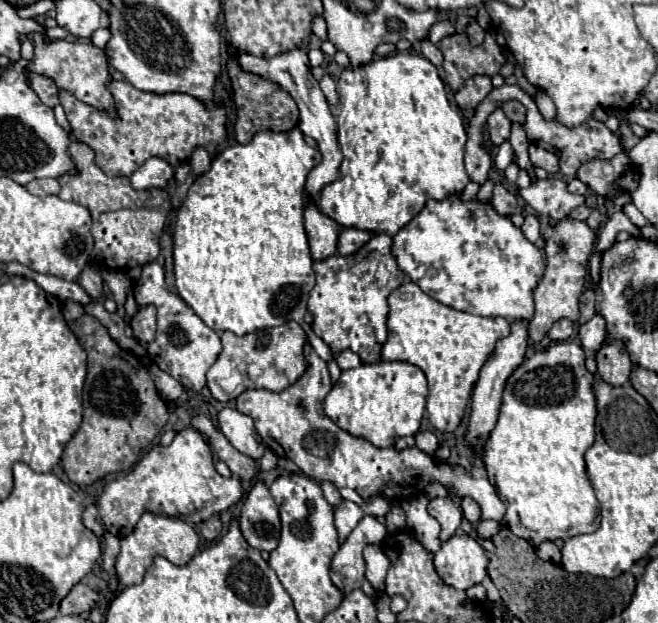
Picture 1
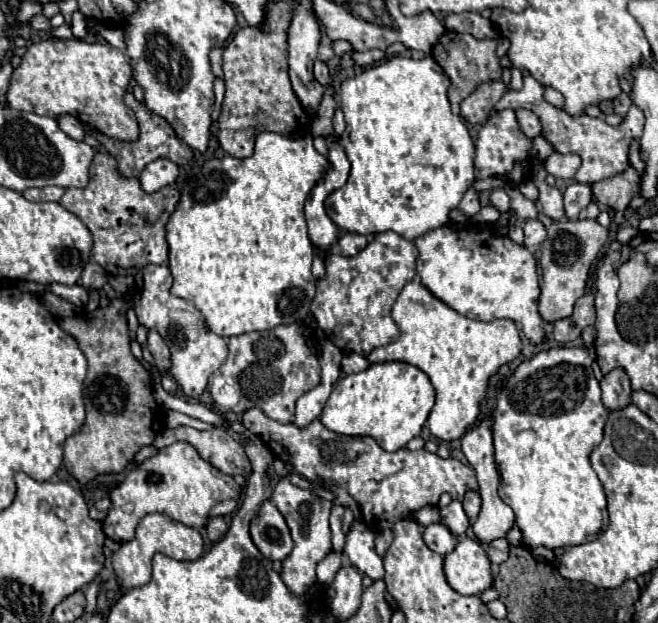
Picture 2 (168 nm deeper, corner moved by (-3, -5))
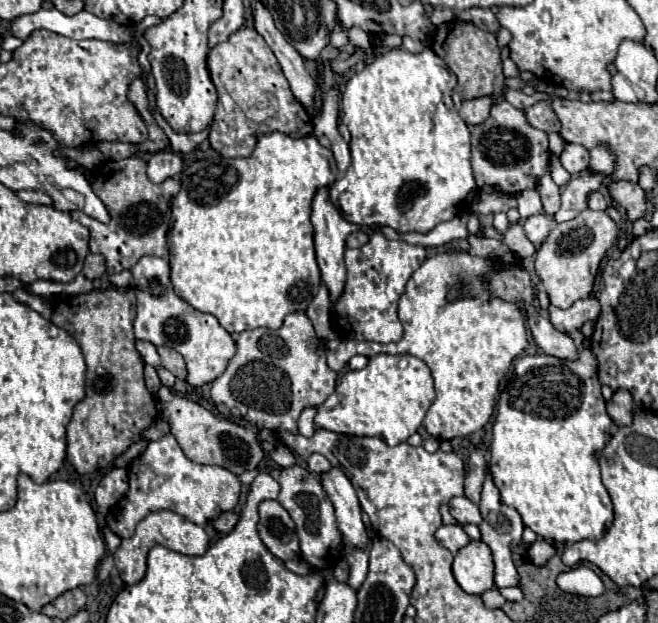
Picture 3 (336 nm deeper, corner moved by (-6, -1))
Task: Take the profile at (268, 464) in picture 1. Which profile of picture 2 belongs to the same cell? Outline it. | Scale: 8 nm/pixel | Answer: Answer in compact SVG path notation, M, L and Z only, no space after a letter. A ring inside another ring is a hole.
M267 500L251 522L251 538L269 560L285 560L293 550L293 540L281 512Z

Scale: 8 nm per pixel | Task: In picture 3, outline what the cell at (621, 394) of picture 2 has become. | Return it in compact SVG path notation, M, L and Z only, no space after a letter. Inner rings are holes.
M614 390L612 398L606 402L606 408L616 424L630 424L634 414L634 400L628 390Z

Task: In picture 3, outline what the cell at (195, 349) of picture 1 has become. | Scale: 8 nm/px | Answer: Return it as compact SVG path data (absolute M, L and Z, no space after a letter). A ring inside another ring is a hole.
M144 256L132 268L132 276L138 298L138 314L134 320L136 338L150 336L152 342L166 342L170 348L180 352L186 360L186 382L190 386L204 386L216 380L236 352L232 336L218 324L212 314L198 312L194 306L174 294L170 284L170 264L166 258Z

